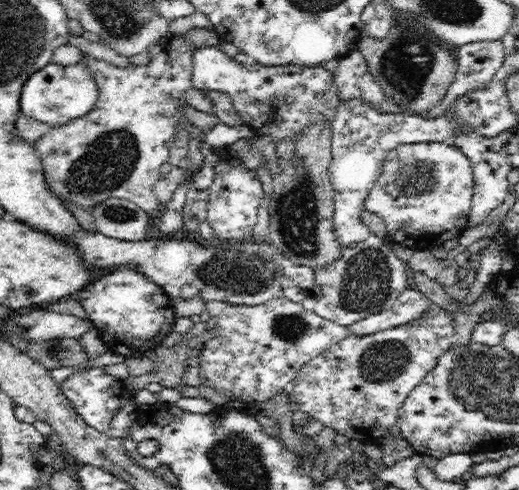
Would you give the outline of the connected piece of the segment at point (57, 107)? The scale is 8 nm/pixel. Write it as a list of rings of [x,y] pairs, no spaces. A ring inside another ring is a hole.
[[[84,55],[82,56],[81,60],[73,65],[62,66],[57,63],[51,63],[45,66],[45,68],[41,68],[39,72],[35,73],[27,82],[24,84],[23,92],[21,92],[21,112],[25,115],[29,115],[37,120],[45,121],[45,123],[49,123],[51,126],[57,126],[58,124],[65,124],[74,118],[79,118],[82,114],[88,113],[89,110],[93,108],[95,104],[95,99],[97,96],[97,87],[95,86],[95,81],[93,77],[85,70],[85,67],[82,66],[82,60],[84,59]]]

